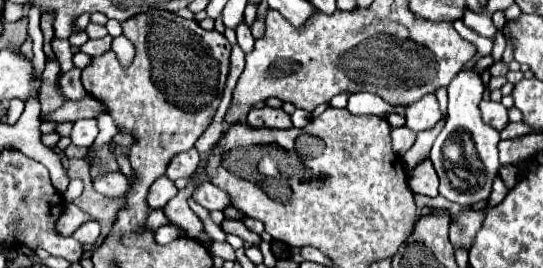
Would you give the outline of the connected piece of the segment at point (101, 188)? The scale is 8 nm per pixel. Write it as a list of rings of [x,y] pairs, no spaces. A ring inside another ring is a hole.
[[[112,171],[112,175],[102,175],[102,179],[94,179],[92,187],[106,197],[124,197],[128,191],[128,179],[122,171]]]

